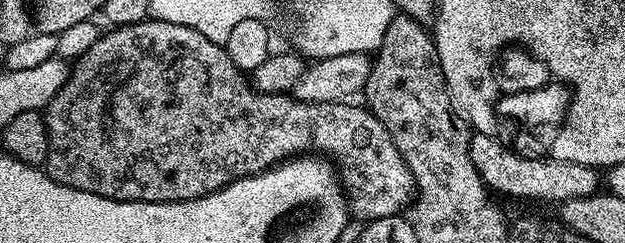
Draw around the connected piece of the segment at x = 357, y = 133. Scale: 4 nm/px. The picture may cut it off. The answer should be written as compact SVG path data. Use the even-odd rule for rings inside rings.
M148 18L136 24L121 24L107 31L111 32L105 33L100 40L93 41L91 49L76 64L73 64L65 86L61 86L61 90L57 90L57 94L45 109L47 133L49 134L49 154L45 171L57 183L69 186L73 190L97 194L101 198L110 200L140 200L146 204L176 204L178 200L196 200L202 196L219 192L226 184L232 184L234 180L255 176L258 172L266 172L268 168L274 168L276 164L284 163L292 158L299 158L304 154L322 154L328 161L337 165L337 176L341 181L342 191L346 195L350 215L354 219L370 222L377 218L398 216L414 201L417 195L415 179L405 158L401 158L401 154L397 150L393 138L389 138L385 126L381 126L378 118L366 107L358 108L355 102L342 104L301 102L291 94L258 92L245 72L234 65L224 45L205 38L205 34L201 34L201 30L196 28L177 26L175 22Z

